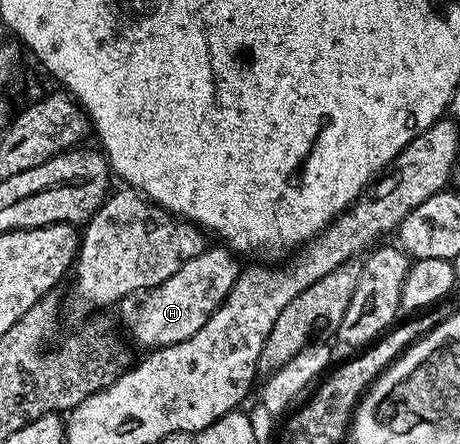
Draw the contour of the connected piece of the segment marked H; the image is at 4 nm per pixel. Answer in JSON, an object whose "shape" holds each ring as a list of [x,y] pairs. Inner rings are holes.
{"shape":[[[224,246],[206,247],[195,258],[183,262],[171,278],[157,288],[148,289],[140,297],[141,305],[133,316],[133,340],[145,350],[166,348],[191,338],[209,320],[209,315],[227,298],[237,284],[238,257]],[[237,259],[237,260],[236,260]]]}

